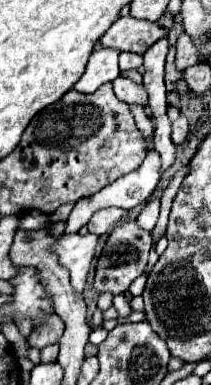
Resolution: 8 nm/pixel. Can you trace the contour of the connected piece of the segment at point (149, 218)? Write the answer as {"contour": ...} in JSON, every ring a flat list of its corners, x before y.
{"contour":[[154,194,154,198,148,200,146,208,140,212,138,216,138,224,144,228,144,230,152,230,156,220,158,220,158,208,160,208,160,198]]}

